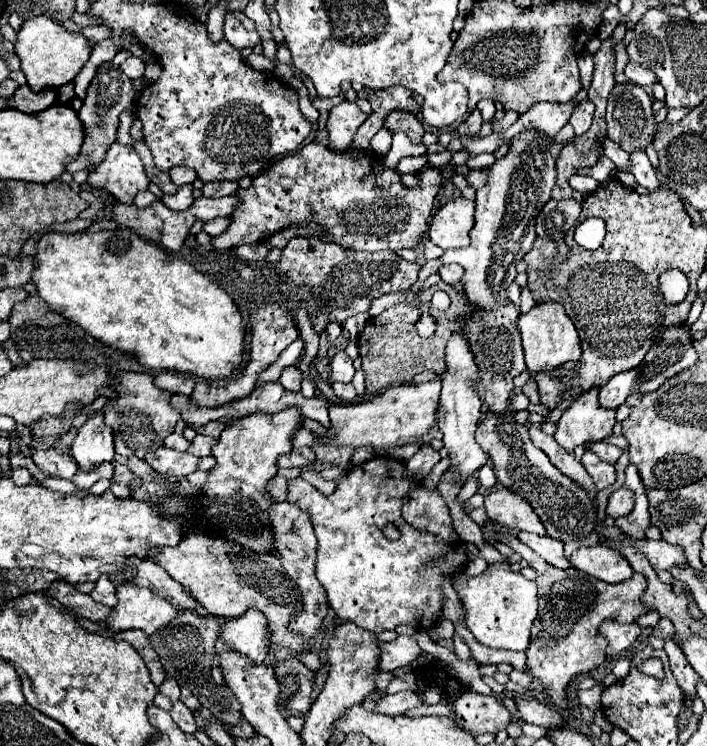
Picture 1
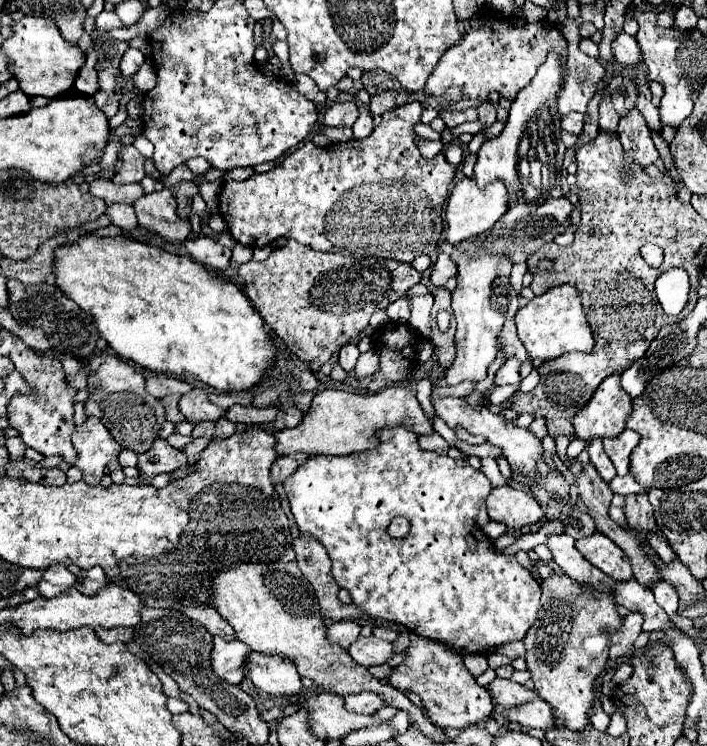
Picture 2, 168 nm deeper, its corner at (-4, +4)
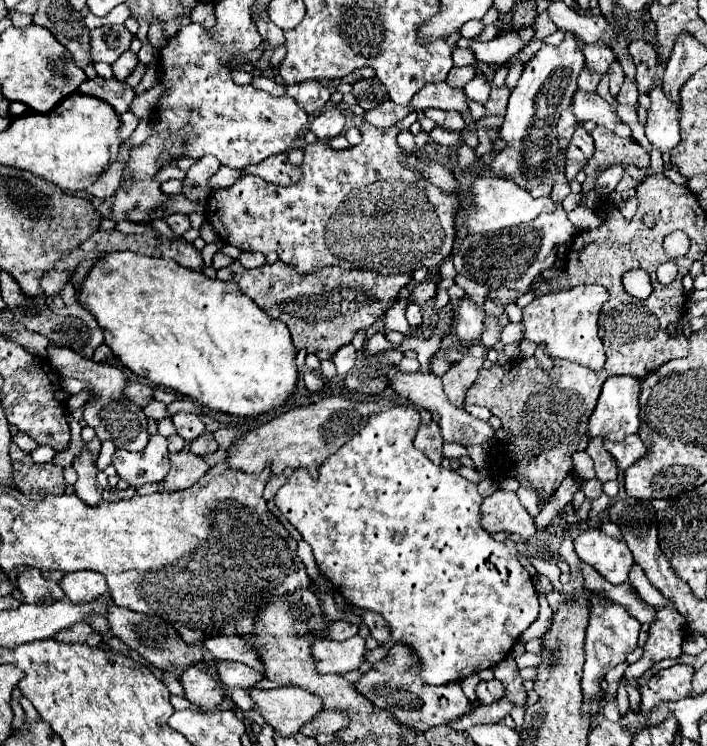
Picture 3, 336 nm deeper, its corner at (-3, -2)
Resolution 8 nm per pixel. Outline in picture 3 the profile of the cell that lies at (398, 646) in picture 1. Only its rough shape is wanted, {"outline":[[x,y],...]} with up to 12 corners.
{"outline":[[316,639],[320,673],[346,673],[364,661],[364,639]]}

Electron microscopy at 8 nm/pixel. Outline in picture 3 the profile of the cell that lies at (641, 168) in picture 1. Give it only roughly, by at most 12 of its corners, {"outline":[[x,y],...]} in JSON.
{"outline":[[624,79],[616,101],[638,105],[638,87]]}

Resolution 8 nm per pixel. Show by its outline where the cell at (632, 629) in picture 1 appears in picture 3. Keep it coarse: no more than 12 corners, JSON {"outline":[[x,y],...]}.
{"outline":[[590,595],[582,713],[594,719],[600,681],[636,649],[638,619]]}

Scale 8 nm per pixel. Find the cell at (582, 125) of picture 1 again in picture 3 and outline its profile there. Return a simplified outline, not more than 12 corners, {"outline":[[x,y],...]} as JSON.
{"outline":[[570,107],[562,111],[556,131],[560,139],[572,139],[576,117]]}

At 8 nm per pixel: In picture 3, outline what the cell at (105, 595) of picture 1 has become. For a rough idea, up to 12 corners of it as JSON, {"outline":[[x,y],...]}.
{"outline":[[96,571],[66,573],[60,581],[74,603],[88,603],[108,593]]}

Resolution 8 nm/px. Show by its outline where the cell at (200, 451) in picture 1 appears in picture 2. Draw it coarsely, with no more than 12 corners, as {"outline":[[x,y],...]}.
{"outline":[[207,437],[193,439],[185,453],[189,465],[195,465],[201,451],[209,445]]}

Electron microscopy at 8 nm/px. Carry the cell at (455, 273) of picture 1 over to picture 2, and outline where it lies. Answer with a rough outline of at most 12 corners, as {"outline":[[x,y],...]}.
{"outline":[[439,253],[431,273],[431,283],[443,287],[457,275],[455,263]]}

